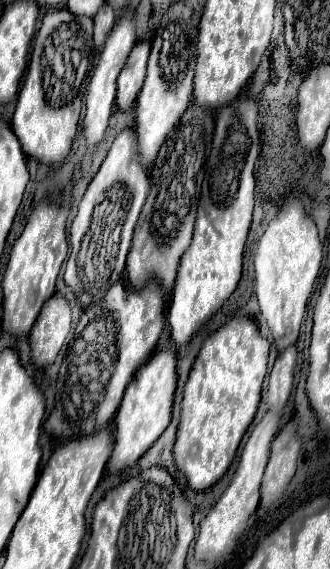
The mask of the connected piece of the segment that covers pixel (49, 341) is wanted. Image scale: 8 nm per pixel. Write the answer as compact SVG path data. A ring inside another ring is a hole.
M55 294L45 302L31 334L31 364L35 368L45 368L55 362L59 350L63 348L71 328L71 308L67 300Z

